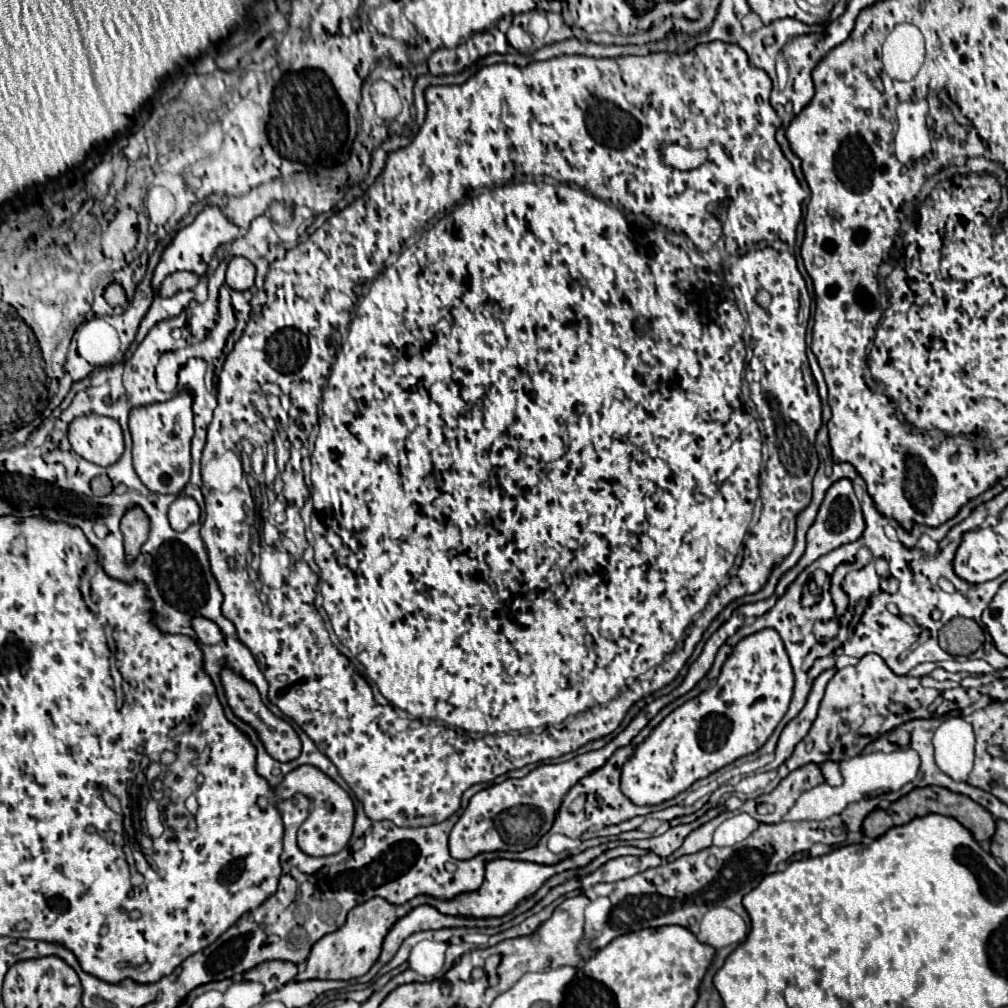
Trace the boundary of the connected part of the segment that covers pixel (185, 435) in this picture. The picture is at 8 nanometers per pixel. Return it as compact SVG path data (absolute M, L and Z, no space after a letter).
M182 391L164 403L152 403L130 409L128 427L132 433L132 461L140 481L154 493L180 493L190 481L190 441L194 437L192 425L192 397Z

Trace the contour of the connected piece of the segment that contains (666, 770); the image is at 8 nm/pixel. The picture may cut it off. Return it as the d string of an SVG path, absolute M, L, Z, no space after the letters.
M762 629L758 633L740 639L734 651L724 661L716 685L708 687L706 691L686 701L684 705L676 707L634 749L634 755L622 767L620 779L622 793L636 805L660 805L662 801L672 799L680 791L688 789L696 779L708 777L710 773L722 769L724 765L730 765L738 757L758 751L784 717L788 703L792 699L792 687L794 687L794 673L778 631Z

